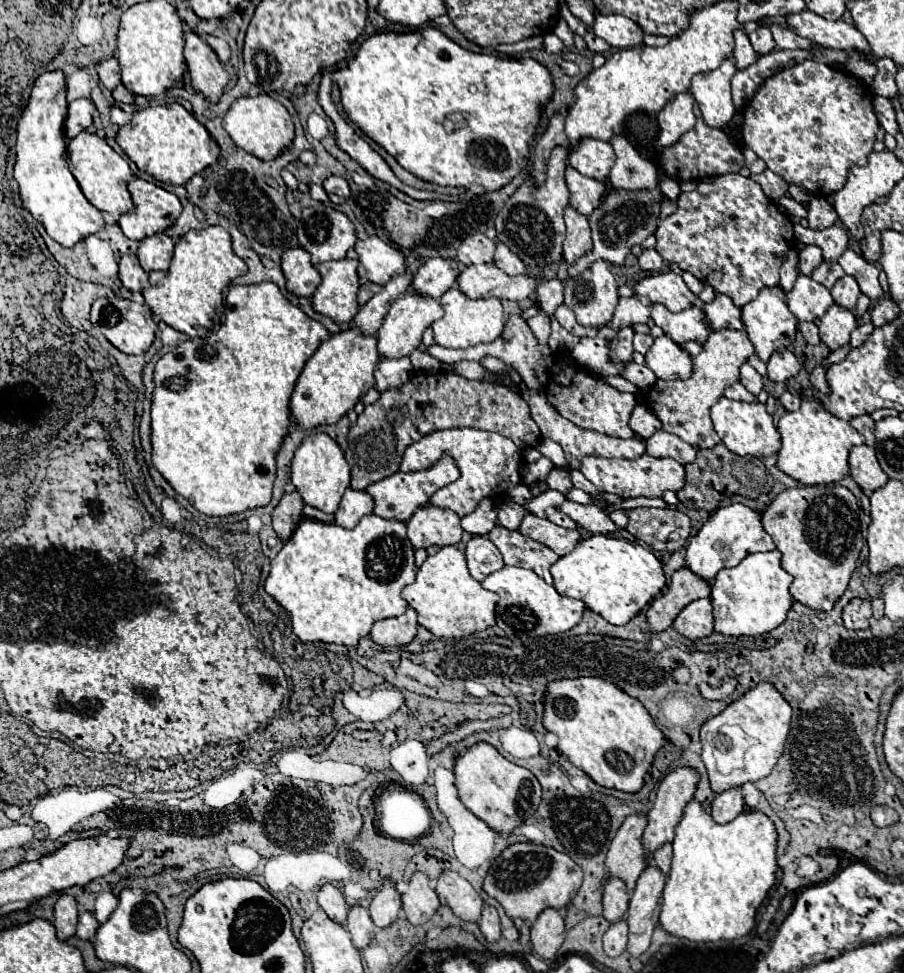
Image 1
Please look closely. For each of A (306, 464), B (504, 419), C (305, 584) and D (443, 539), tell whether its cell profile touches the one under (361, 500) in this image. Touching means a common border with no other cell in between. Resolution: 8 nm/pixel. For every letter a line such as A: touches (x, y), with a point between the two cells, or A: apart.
A: touches (340, 501)
B: touches (357, 489)
C: touches (352, 527)
D: apart

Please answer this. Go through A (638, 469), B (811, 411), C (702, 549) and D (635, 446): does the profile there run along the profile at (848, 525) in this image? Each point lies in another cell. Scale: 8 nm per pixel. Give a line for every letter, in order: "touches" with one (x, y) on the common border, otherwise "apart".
A: apart
B: touches (821, 483)
C: touches (767, 531)
D: apart

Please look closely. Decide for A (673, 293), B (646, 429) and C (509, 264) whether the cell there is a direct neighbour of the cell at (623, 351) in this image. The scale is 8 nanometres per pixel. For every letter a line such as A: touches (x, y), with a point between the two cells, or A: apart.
A: apart
B: apart
C: apart

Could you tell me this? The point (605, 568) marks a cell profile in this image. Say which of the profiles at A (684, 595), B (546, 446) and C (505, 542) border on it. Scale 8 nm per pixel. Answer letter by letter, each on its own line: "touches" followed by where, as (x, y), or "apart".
A: touches (656, 597)
B: apart
C: touches (550, 571)

